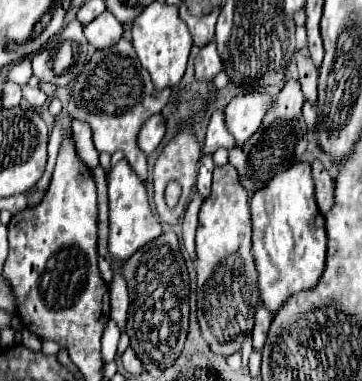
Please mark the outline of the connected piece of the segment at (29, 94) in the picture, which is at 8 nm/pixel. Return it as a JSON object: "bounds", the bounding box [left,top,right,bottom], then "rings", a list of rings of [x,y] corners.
{"bounds":[22,85,46,108],"rings":[[[22,85],[23,99],[33,108],[38,108],[46,102],[46,94],[40,90],[39,86]]]}

